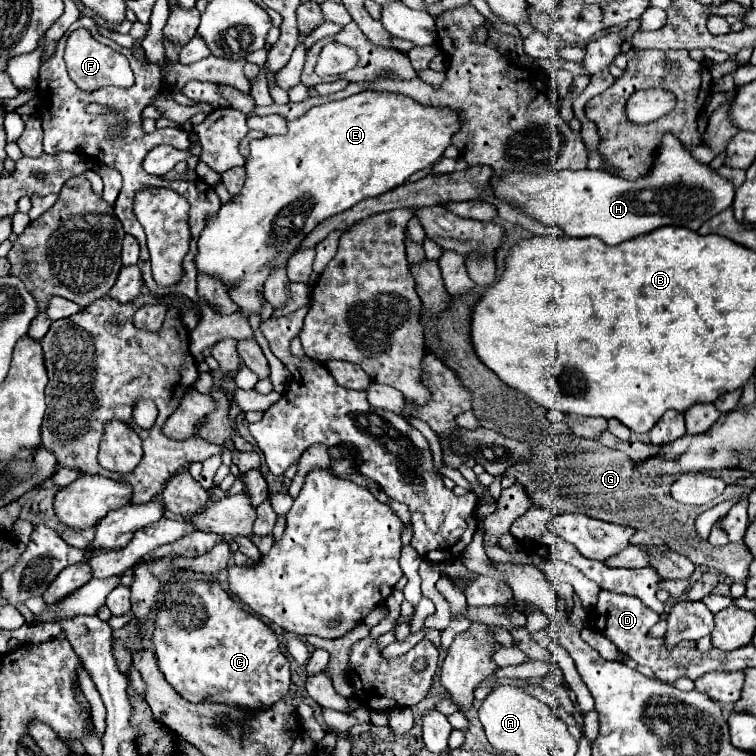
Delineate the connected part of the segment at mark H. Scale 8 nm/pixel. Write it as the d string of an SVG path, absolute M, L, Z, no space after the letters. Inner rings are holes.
M664 136L660 144L660 152L656 158L656 164L652 172L636 182L624 180L620 176L612 176L604 170L560 170L560 172L550 172L550 174L524 174L524 172L504 172L502 176L494 176L492 182L492 192L500 200L508 200L508 204L514 210L520 210L524 216L540 222L540 224L554 224L564 230L566 236L572 238L590 238L596 236L602 242L614 246L620 244L628 238L648 234L656 226L684 226L690 230L700 228L704 220L710 216L716 216L718 212L726 210L732 204L734 196L734 186L720 178L716 172L712 172L708 166L702 166L696 162L690 152L682 148L682 144L674 136Z

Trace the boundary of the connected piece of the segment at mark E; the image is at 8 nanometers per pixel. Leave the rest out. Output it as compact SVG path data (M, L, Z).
M360 92L340 102L326 102L310 108L302 118L288 122L288 134L252 140L244 188L238 196L230 198L230 202L222 204L216 214L206 218L206 226L198 238L198 254L194 258L198 272L222 280L244 318L260 314L264 308L264 282L272 268L286 266L308 232L360 200L404 184L414 172L440 160L458 128L458 116L448 108L426 108L412 98L390 92Z

